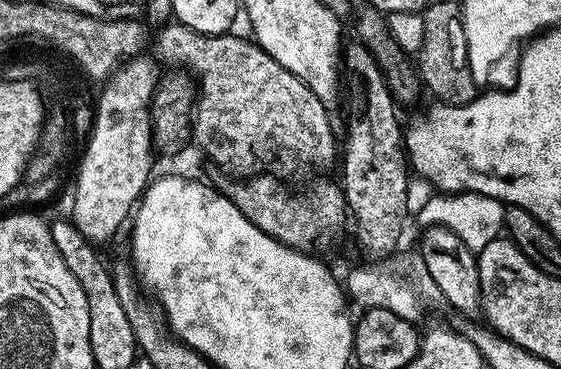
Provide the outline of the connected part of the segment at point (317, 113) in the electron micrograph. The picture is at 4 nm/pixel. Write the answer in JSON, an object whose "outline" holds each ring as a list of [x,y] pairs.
{"outline":[[[169,21],[160,28],[161,33],[157,37],[157,55],[156,58],[162,64],[170,63],[170,68],[184,69],[190,75],[195,77],[195,82],[199,88],[197,102],[193,113],[193,137],[192,142],[197,143],[197,147],[214,163],[217,167],[222,167],[229,174],[229,177],[253,177],[258,174],[257,159],[261,163],[265,163],[268,159],[273,159],[277,155],[277,151],[285,151],[285,155],[289,159],[294,159],[297,163],[309,162],[313,167],[329,167],[333,162],[339,159],[339,139],[333,136],[333,123],[329,120],[330,108],[323,101],[319,101],[319,97],[315,97],[315,93],[311,93],[311,89],[301,80],[298,75],[291,73],[287,69],[283,69],[283,65],[279,65],[279,61],[275,61],[270,57],[264,49],[258,45],[252,38],[244,39],[241,35],[233,35],[234,33],[226,33],[223,35],[204,35],[195,29],[191,29],[187,25],[176,21]]]}

